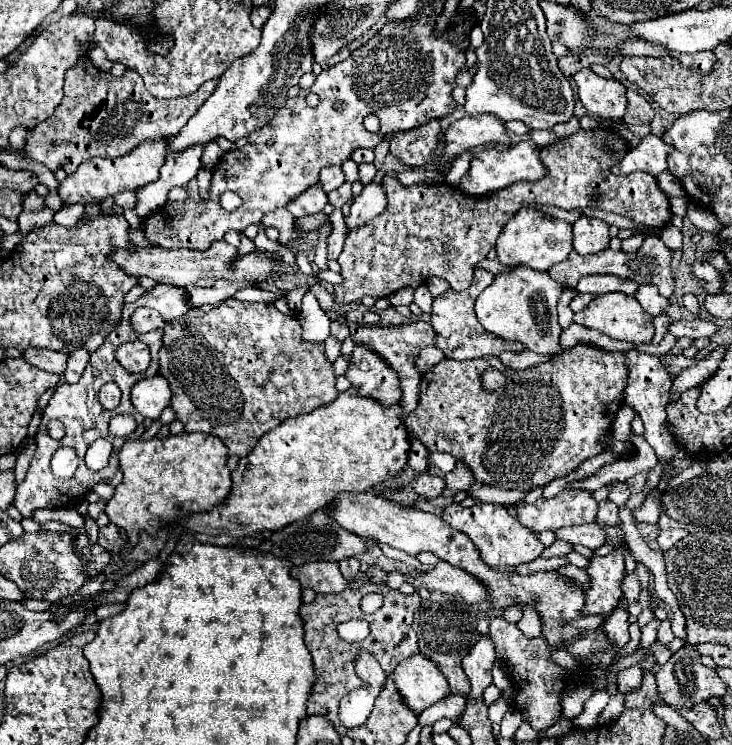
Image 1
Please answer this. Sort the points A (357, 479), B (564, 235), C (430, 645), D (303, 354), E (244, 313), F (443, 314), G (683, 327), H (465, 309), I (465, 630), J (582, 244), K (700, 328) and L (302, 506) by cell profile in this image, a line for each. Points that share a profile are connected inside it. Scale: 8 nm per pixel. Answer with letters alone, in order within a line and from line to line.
A L
B
C I
D E
F H
G K
J

